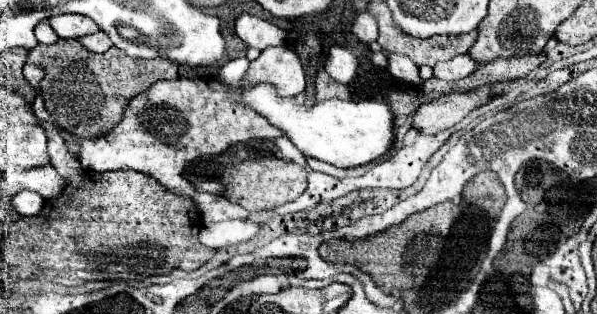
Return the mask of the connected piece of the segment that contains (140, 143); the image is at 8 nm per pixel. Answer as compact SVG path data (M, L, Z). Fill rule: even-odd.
M178 77L174 81L156 81L148 91L132 97L124 117L112 127L112 131L106 131L96 139L72 137L78 141L78 161L84 171L142 171L158 179L170 191L188 195L196 203L204 221L226 221L246 219L248 211L218 195L194 191L192 183L182 177L186 163L202 155L218 155L234 143L244 143L248 139L276 139L280 135L280 129L270 127L270 123L250 107L226 99L222 87L218 87L214 79Z

